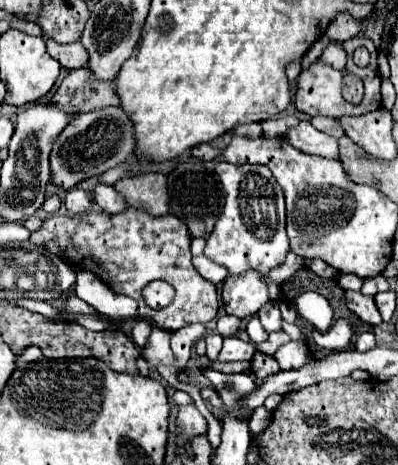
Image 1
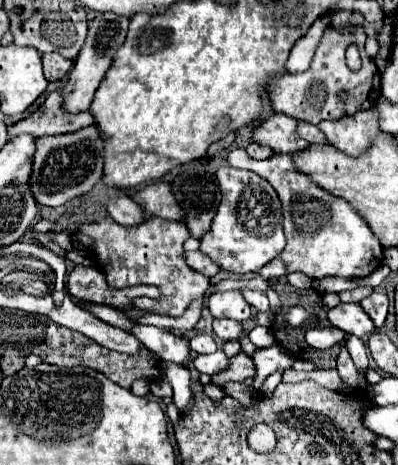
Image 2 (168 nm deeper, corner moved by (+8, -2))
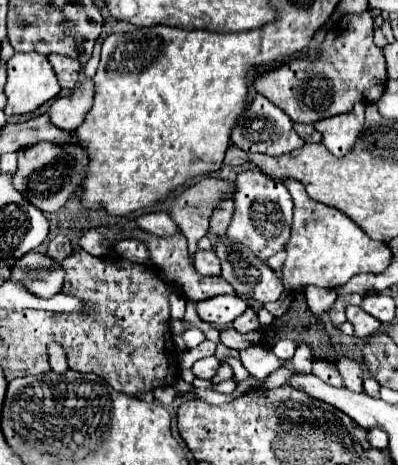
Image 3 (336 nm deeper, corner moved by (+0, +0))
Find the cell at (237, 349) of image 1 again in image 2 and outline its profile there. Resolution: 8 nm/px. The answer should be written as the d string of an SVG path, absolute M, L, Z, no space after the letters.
M218 349L216 353L210 353L210 355L198 355L198 357L194 359L194 367L196 367L200 373L214 375L214 373L218 373L220 369L226 369L226 367L228 367L228 357L224 355L222 349Z

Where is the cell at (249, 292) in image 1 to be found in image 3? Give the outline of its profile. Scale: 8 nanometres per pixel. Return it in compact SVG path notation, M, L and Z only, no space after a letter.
M216 295L212 299L204 299L198 303L200 319L214 325L232 323L236 317L242 315L244 309L248 309L246 301L236 295Z

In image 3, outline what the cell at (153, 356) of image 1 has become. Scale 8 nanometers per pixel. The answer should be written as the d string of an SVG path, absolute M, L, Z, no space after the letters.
M30 251L14 263L10 281L22 283L36 297L50 299L62 291L64 267L44 251Z

